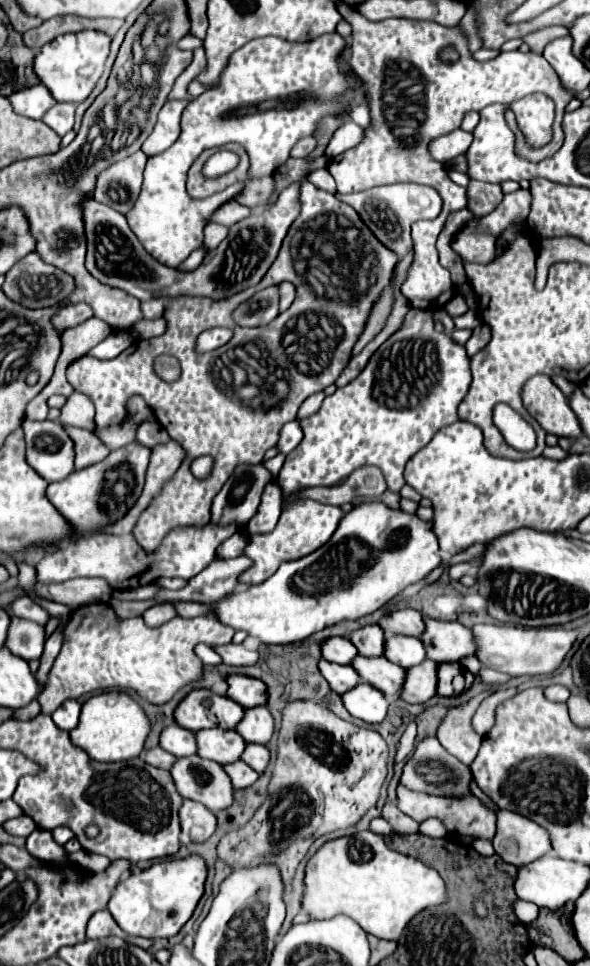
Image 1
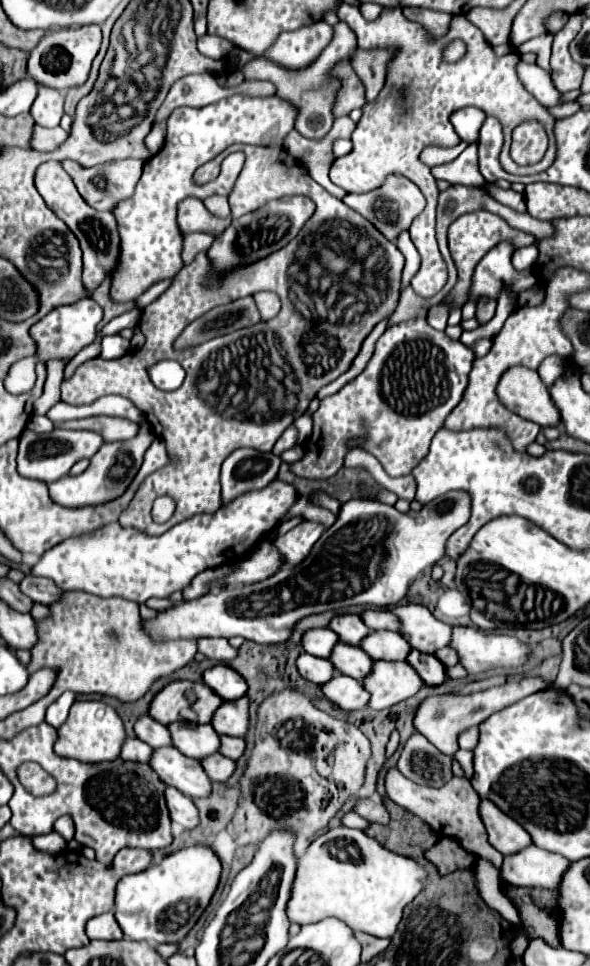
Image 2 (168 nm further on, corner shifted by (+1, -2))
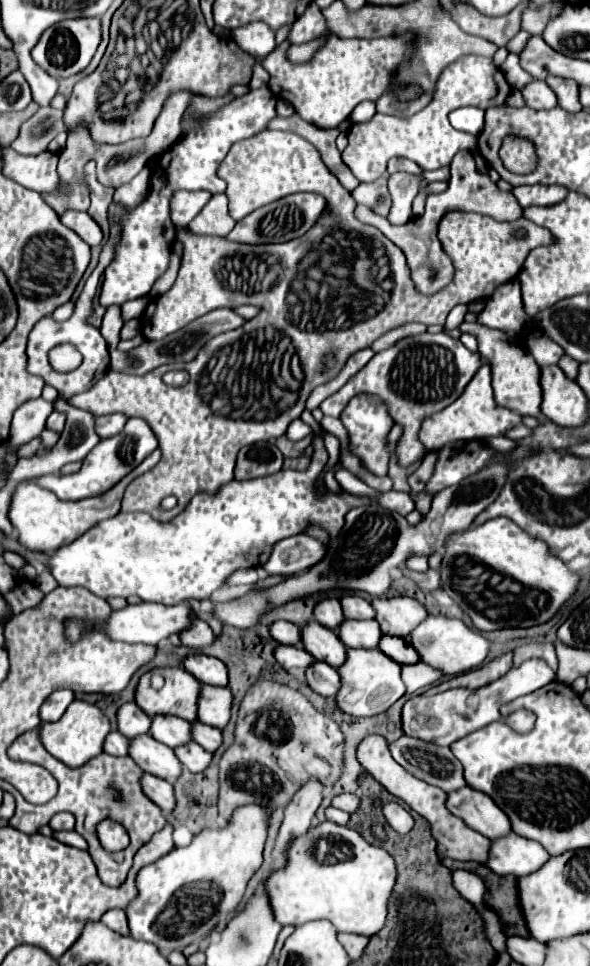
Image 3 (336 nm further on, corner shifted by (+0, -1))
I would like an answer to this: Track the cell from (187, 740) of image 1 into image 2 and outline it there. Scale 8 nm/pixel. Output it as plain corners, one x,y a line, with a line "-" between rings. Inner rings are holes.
141,715
137,721
135,721
135,735
145,741
147,745
151,745
153,749
157,747
165,747
165,745
171,745
171,737
169,737
169,731
165,725
157,723
155,719
151,719
149,715

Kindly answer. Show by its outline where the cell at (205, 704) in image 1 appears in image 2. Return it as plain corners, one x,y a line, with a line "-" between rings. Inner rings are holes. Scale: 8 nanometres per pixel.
171,681
167,683
149,703
149,715
169,725
173,721
179,721
179,711
185,707
191,707
197,713
197,723
211,723
211,715
215,709
223,703
221,697
217,697
209,687
203,683
193,681

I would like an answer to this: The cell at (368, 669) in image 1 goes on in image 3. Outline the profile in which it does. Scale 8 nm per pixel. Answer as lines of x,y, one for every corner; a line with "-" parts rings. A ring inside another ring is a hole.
316,620
302,628
302,646
316,660
328,662
332,668
340,668
346,662
346,646
340,642
336,632
326,630

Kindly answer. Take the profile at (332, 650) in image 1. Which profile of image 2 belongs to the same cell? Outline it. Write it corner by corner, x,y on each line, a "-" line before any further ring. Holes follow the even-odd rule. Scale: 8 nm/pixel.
309,629
301,637
301,645
303,645
305,653
315,655
315,657
323,657
323,659
329,659
331,649
337,641
339,641
339,637
331,629

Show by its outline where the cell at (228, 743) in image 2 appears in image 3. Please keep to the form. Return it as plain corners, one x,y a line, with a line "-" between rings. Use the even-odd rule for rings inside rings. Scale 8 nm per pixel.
194,722
194,742
198,742
208,752
216,752
222,746
222,730

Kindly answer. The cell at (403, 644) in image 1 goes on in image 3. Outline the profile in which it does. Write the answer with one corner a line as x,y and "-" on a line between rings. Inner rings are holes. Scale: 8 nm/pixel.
346,620
342,624
342,630
338,636
348,648
374,650
380,646
380,640
384,634
382,634
380,624
376,620
362,620
362,622

